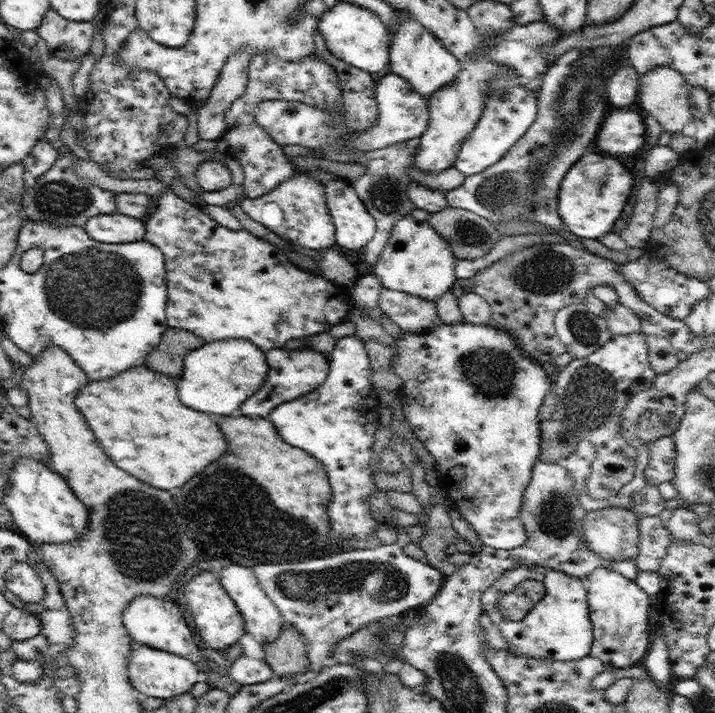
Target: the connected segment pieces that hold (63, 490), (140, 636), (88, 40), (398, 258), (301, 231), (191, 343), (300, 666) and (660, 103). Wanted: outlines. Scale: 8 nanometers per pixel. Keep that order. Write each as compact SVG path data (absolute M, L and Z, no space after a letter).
M28 457L18 458L10 474L3 504L12 514L19 532L37 546L78 542L88 531L88 509L49 464Z
M148 595L138 596L128 602L122 612L122 619L124 627L134 643L154 647L158 650L166 650L166 652L187 658L198 665L202 674L211 671L214 666L204 654L200 654L198 645L192 638L192 632L174 600Z
M50 6L36 31L46 42L52 56L76 59L91 50L96 26L93 21L76 22L64 18Z
M415 207L395 224L373 271L383 286L392 290L416 295L434 301L452 288L455 276L456 257L442 235L429 224L430 213Z
M298 171L272 191L258 198L244 196L238 203L251 219L288 240L287 242L292 240L295 244L317 251L328 249L328 246L332 248L336 243L335 227L327 208L324 183L320 183L320 179L308 171Z
M168 327L158 343L158 348L153 348L143 363L146 362L144 365L152 370L178 376L184 370L184 356L202 344L204 340L196 334Z
M282 629L279 636L264 645L266 662L272 667L276 675L304 676L308 674L310 665L307 656L308 643L297 630Z
M654 66L654 69L639 79L638 103L662 126L664 132L674 135L682 132L684 126L692 121L689 104L692 90L690 84L678 73L678 70L674 70L674 67Z

